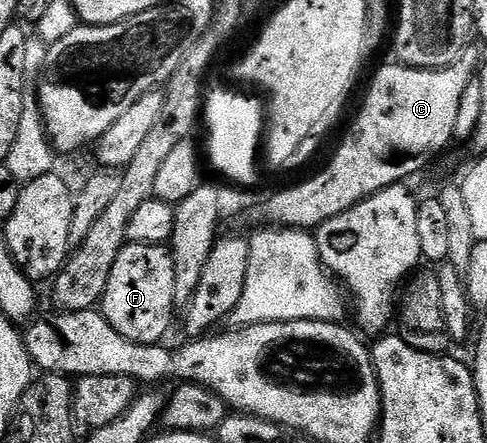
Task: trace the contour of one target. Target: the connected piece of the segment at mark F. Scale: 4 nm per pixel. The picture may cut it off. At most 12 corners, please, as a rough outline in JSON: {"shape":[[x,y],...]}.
{"shape":[[124,244],[101,301],[116,330],[160,343],[177,312],[173,258]]}

